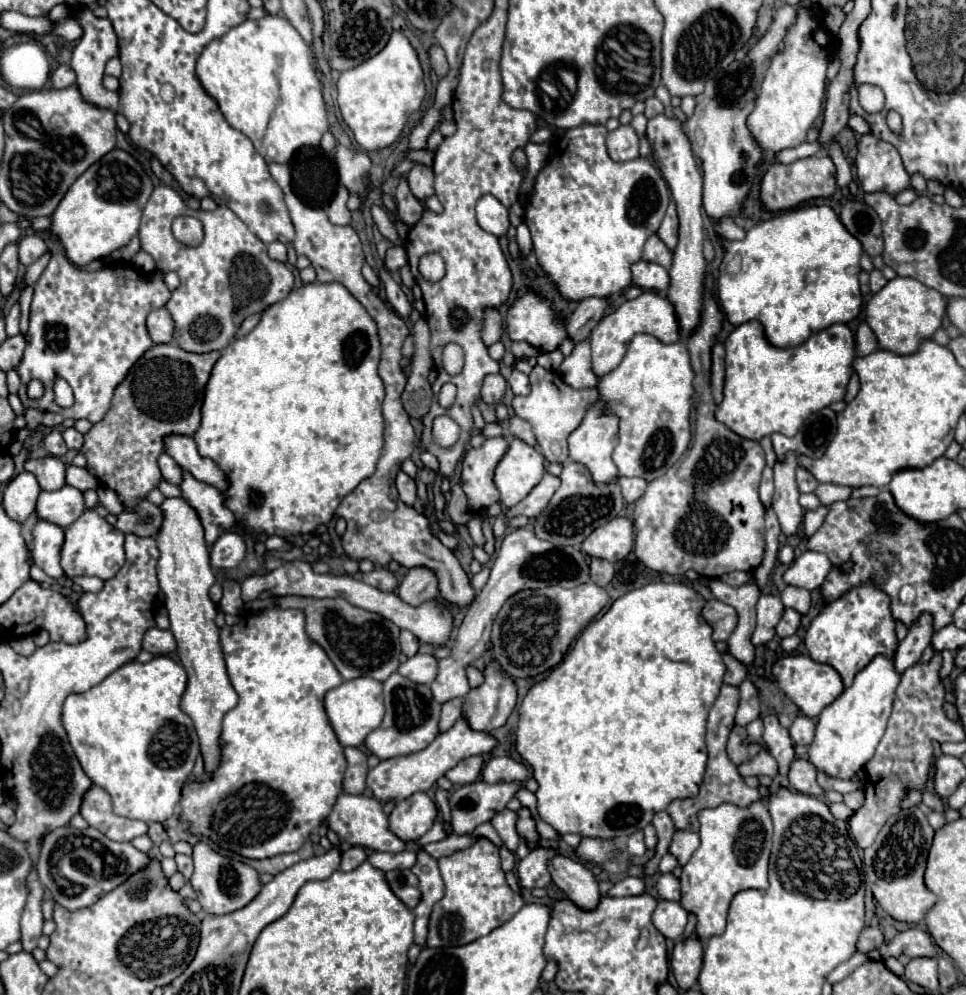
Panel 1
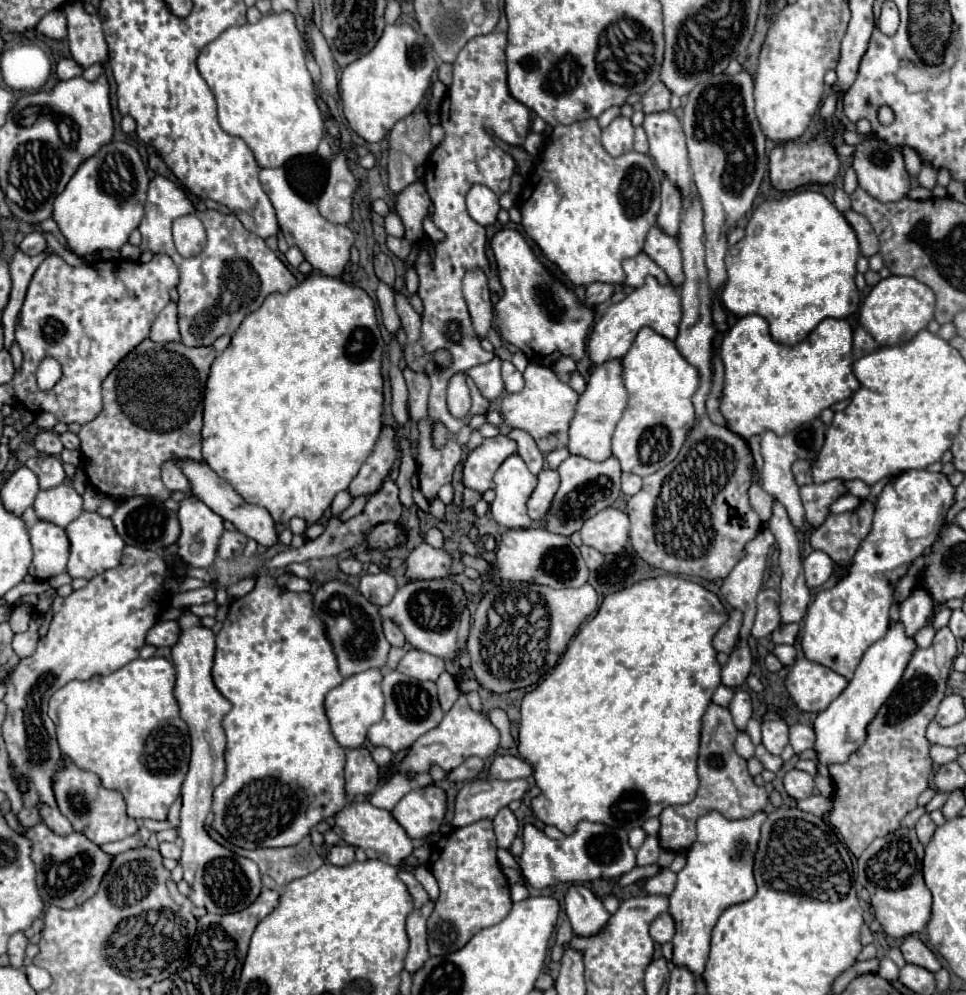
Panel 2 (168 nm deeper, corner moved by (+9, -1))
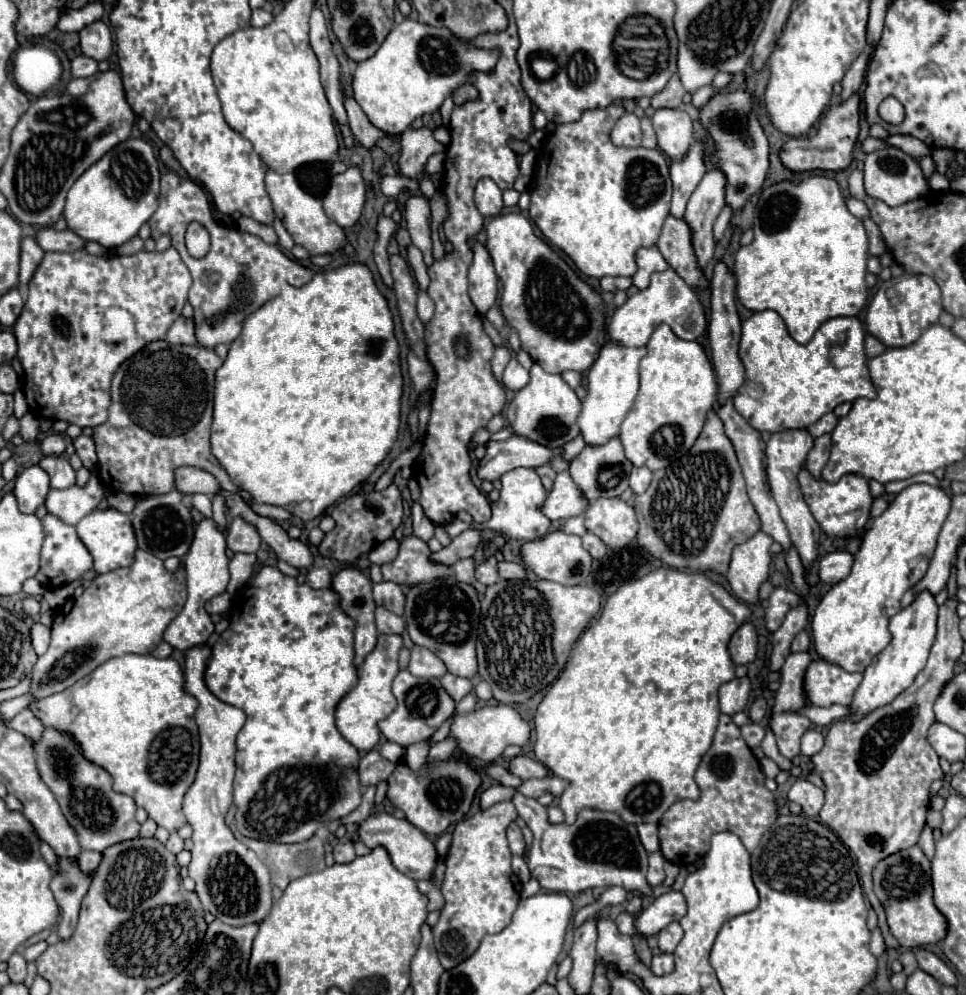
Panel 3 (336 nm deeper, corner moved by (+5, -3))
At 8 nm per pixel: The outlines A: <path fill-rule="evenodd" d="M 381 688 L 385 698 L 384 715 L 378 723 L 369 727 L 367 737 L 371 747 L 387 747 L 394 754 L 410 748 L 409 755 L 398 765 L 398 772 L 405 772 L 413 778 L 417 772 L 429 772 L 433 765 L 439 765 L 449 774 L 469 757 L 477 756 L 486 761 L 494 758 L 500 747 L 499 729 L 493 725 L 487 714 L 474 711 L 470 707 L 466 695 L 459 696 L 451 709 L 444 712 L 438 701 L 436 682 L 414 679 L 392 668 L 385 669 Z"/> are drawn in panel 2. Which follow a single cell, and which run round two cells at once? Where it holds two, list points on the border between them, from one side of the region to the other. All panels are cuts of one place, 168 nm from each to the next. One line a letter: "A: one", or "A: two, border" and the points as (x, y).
A: two, border (444, 712), (439, 722), (421, 735), (410, 747)

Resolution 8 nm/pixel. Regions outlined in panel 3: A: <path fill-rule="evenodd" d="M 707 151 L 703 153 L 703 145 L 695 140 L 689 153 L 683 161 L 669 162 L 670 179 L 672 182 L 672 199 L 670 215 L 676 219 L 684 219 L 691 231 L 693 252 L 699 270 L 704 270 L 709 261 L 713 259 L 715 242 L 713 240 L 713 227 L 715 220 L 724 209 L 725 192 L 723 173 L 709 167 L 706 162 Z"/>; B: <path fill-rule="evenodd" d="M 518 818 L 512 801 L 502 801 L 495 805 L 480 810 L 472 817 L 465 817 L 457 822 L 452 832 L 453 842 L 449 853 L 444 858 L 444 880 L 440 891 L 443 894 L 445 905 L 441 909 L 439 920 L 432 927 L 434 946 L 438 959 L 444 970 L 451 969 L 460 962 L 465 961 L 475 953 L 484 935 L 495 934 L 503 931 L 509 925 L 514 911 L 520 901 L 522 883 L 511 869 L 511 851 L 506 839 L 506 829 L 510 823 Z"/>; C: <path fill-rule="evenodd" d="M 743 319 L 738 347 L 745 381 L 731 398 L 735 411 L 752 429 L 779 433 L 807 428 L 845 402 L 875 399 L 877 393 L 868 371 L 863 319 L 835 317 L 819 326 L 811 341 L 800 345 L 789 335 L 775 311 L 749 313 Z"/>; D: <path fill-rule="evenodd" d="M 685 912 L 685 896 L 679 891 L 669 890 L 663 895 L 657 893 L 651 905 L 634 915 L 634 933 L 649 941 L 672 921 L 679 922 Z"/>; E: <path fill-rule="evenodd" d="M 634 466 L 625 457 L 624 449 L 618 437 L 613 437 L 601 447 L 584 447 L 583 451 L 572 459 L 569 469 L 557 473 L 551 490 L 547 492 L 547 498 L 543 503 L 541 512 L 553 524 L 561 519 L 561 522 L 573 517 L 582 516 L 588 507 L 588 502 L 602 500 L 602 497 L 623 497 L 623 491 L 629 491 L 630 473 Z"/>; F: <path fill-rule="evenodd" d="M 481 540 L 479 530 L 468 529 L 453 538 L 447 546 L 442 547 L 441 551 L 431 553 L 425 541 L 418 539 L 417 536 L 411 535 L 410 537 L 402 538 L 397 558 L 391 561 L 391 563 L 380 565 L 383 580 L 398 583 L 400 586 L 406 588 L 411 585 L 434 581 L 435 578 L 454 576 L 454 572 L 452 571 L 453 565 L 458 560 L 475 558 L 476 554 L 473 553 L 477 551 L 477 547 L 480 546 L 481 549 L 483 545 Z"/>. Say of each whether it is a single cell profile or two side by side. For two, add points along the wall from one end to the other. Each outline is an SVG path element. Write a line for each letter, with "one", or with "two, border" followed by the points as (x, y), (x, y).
A: two, border (709, 167), (686, 202), (683, 213), (684, 218)
B: one
C: one
D: one
E: two, border (568, 471), (570, 478), (587, 502)
F: two, border (430, 552), (429, 558), (433, 562), (444, 564), (451, 568)

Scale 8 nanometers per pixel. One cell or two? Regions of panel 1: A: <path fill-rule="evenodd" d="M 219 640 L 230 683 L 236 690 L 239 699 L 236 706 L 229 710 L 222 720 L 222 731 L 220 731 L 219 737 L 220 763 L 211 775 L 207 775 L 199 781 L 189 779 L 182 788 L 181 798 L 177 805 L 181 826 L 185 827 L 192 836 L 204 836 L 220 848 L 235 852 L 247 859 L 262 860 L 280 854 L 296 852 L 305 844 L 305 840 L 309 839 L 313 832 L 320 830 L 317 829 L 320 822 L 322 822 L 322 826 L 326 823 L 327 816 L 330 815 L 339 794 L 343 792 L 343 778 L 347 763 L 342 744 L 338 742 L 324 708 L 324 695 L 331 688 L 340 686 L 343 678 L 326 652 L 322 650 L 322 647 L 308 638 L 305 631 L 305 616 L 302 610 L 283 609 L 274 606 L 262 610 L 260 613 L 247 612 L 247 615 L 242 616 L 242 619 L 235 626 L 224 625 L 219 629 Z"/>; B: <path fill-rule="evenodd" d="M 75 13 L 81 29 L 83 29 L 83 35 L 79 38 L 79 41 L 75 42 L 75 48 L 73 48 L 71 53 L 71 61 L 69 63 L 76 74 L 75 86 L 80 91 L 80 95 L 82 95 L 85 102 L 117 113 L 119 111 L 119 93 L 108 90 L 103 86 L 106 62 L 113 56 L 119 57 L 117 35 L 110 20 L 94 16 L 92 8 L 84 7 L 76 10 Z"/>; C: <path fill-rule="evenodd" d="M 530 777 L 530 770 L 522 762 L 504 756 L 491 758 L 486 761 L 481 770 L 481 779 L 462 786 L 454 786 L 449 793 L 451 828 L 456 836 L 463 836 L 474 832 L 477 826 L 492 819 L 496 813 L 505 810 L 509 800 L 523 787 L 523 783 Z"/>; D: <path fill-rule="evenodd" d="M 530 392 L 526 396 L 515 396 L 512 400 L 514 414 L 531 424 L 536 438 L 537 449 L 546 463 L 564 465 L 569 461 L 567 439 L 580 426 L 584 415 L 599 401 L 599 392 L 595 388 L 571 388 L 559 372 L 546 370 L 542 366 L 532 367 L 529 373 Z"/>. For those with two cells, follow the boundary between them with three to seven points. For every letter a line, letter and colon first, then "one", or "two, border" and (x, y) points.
A: one
B: one
C: two, border (480, 779), (488, 783), (502, 781), (519, 781), (522, 783)
D: one

